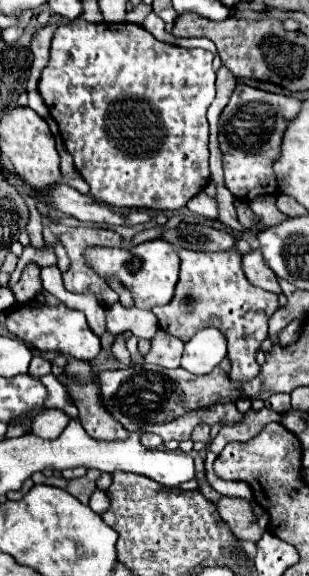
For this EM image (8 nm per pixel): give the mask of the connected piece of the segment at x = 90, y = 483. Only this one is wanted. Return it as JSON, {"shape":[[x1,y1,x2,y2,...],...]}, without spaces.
{"shape":[[87,470,85,476,75,478,75,480,65,480,65,478,55,478,55,476,47,478,47,476,41,474,41,472,35,472,31,478,33,478,35,484,59,486,59,488,67,490,69,494,73,494,79,502,85,502,85,504,87,504,91,492,97,488,97,478,99,478,99,476,101,476,101,472,97,472,97,470]]}

